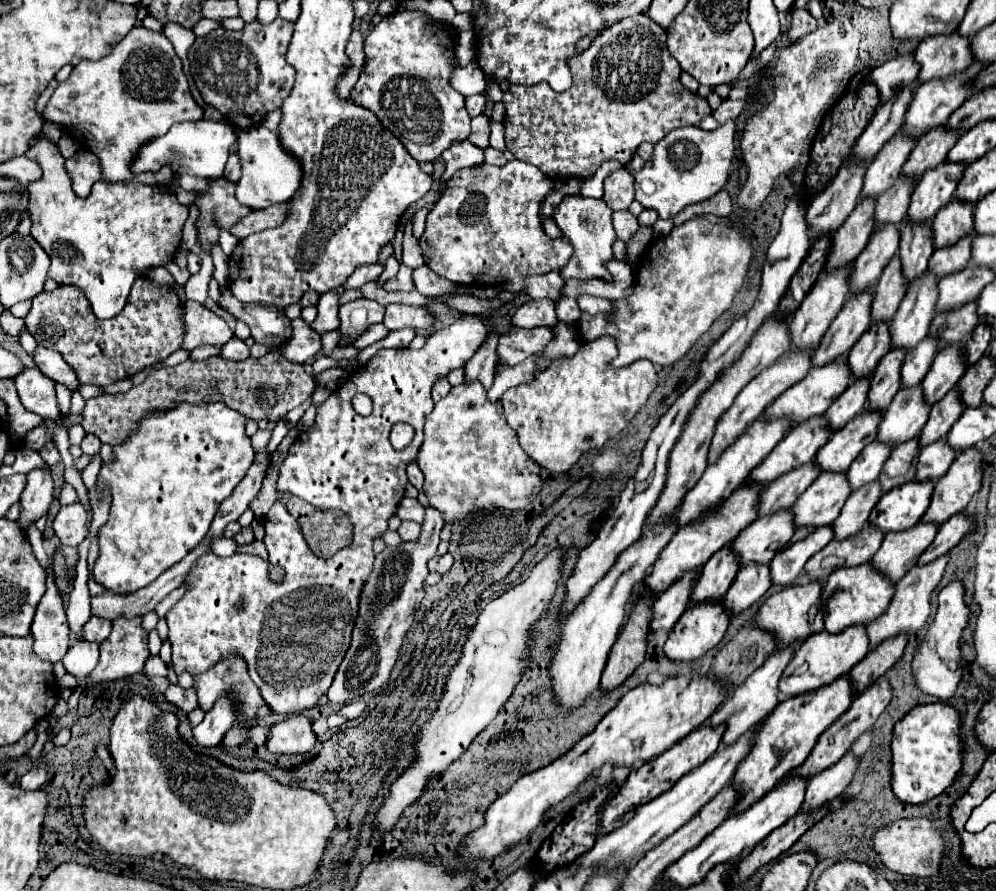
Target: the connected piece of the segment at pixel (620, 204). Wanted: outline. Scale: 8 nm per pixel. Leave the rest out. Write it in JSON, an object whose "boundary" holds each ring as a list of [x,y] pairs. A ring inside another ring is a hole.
{"boundary":[[[621,167],[605,177],[603,201],[613,209],[621,211],[633,203],[633,175]]]}

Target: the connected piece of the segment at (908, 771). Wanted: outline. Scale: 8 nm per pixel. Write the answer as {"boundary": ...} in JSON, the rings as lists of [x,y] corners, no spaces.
{"boundary":[[[933,703],[933,705],[917,705],[909,711],[893,729],[893,793],[905,803],[925,803],[937,795],[941,795],[947,787],[953,785],[957,775],[963,767],[963,743],[959,737],[961,715],[947,703]]]}

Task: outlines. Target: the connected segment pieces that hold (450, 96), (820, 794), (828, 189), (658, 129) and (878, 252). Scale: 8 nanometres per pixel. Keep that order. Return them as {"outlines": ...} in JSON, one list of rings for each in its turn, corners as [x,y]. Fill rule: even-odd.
{"outlines":[[[[397,11],[377,23],[365,39],[367,63],[351,91],[351,99],[373,109],[381,123],[405,145],[419,163],[433,163],[457,141],[471,133],[465,97],[449,85],[455,29],[419,11]]],[[[847,751],[835,765],[823,769],[821,773],[815,773],[809,779],[801,811],[813,811],[825,805],[827,801],[839,797],[845,791],[845,787],[851,783],[857,767],[859,767],[859,757]]],[[[851,157],[841,163],[837,173],[825,185],[825,189],[813,199],[807,221],[811,225],[811,241],[821,237],[825,229],[839,229],[845,223],[845,217],[853,211],[853,205],[859,199],[865,177],[865,163],[855,163]]],[[[633,15],[623,19],[603,31],[593,45],[585,53],[577,53],[569,59],[573,85],[565,93],[557,93],[549,89],[549,85],[511,85],[505,91],[505,143],[507,149],[521,161],[529,161],[537,165],[549,179],[565,179],[577,177],[587,179],[591,177],[603,161],[617,159],[627,165],[629,157],[633,157],[637,145],[649,141],[661,141],[669,131],[697,125],[705,115],[711,113],[711,107],[705,99],[697,97],[695,93],[687,91],[679,83],[681,67],[673,61],[665,45],[665,29],[657,27],[655,21],[647,15]]],[[[893,223],[879,225],[869,237],[869,245],[861,251],[861,255],[853,263],[851,273],[851,293],[859,289],[871,287],[877,283],[877,277],[889,263],[889,259],[897,253],[899,245],[899,231]]]]}

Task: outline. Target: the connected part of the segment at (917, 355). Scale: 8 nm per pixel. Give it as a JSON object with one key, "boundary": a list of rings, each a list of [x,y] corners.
{"boundary":[[[925,337],[925,341],[917,343],[905,357],[903,369],[901,369],[901,385],[903,387],[913,387],[923,381],[927,375],[933,357],[937,355],[939,339],[937,337]]]}

